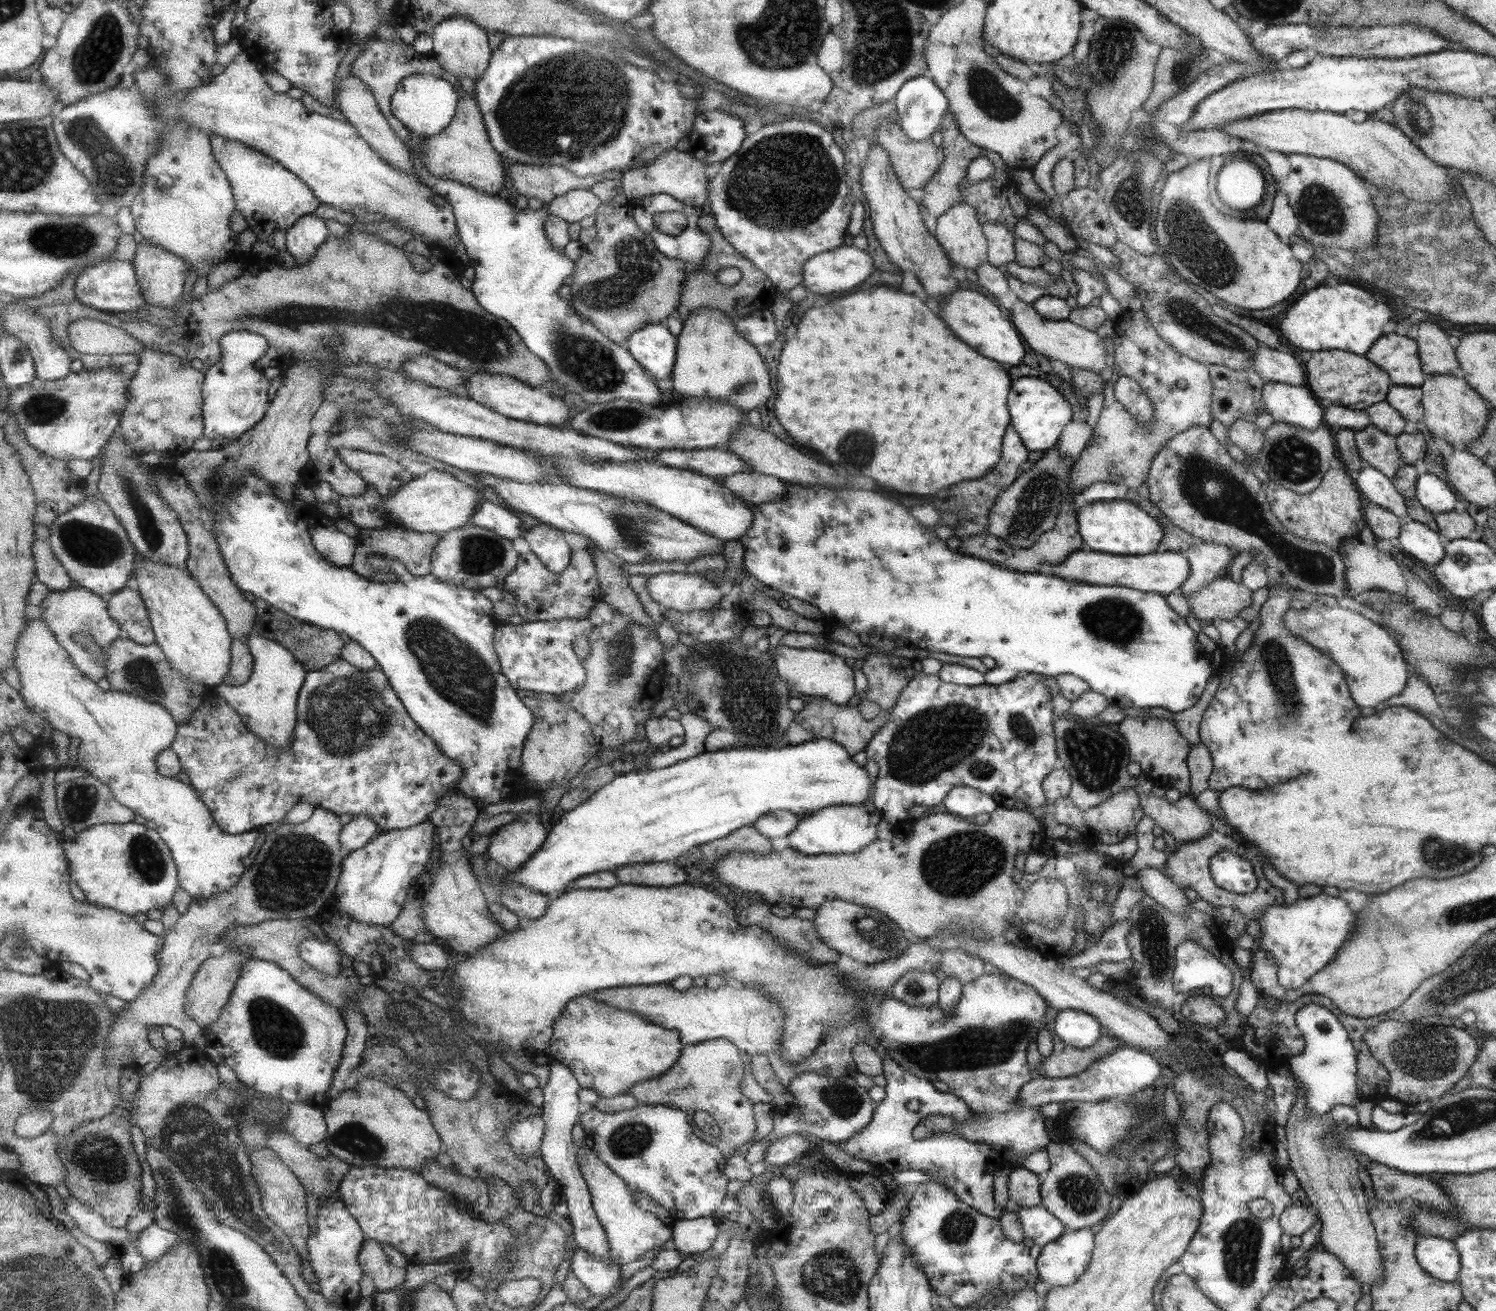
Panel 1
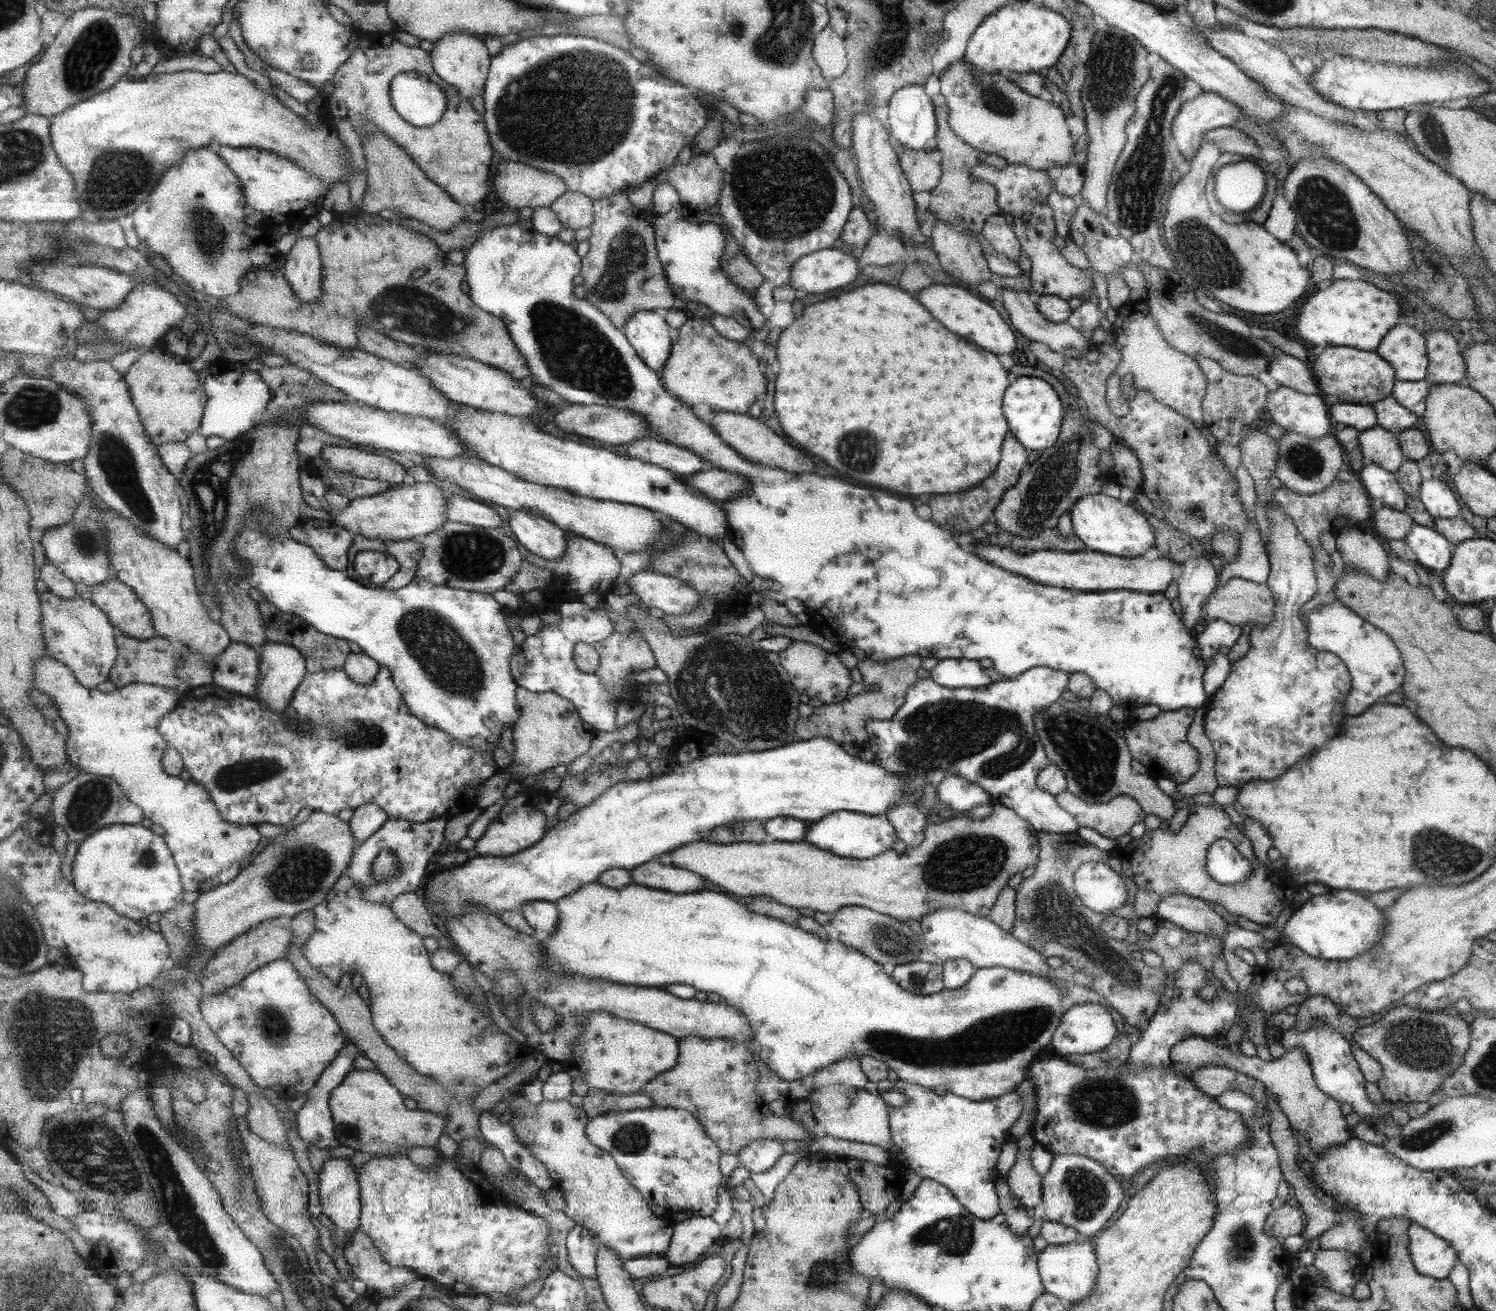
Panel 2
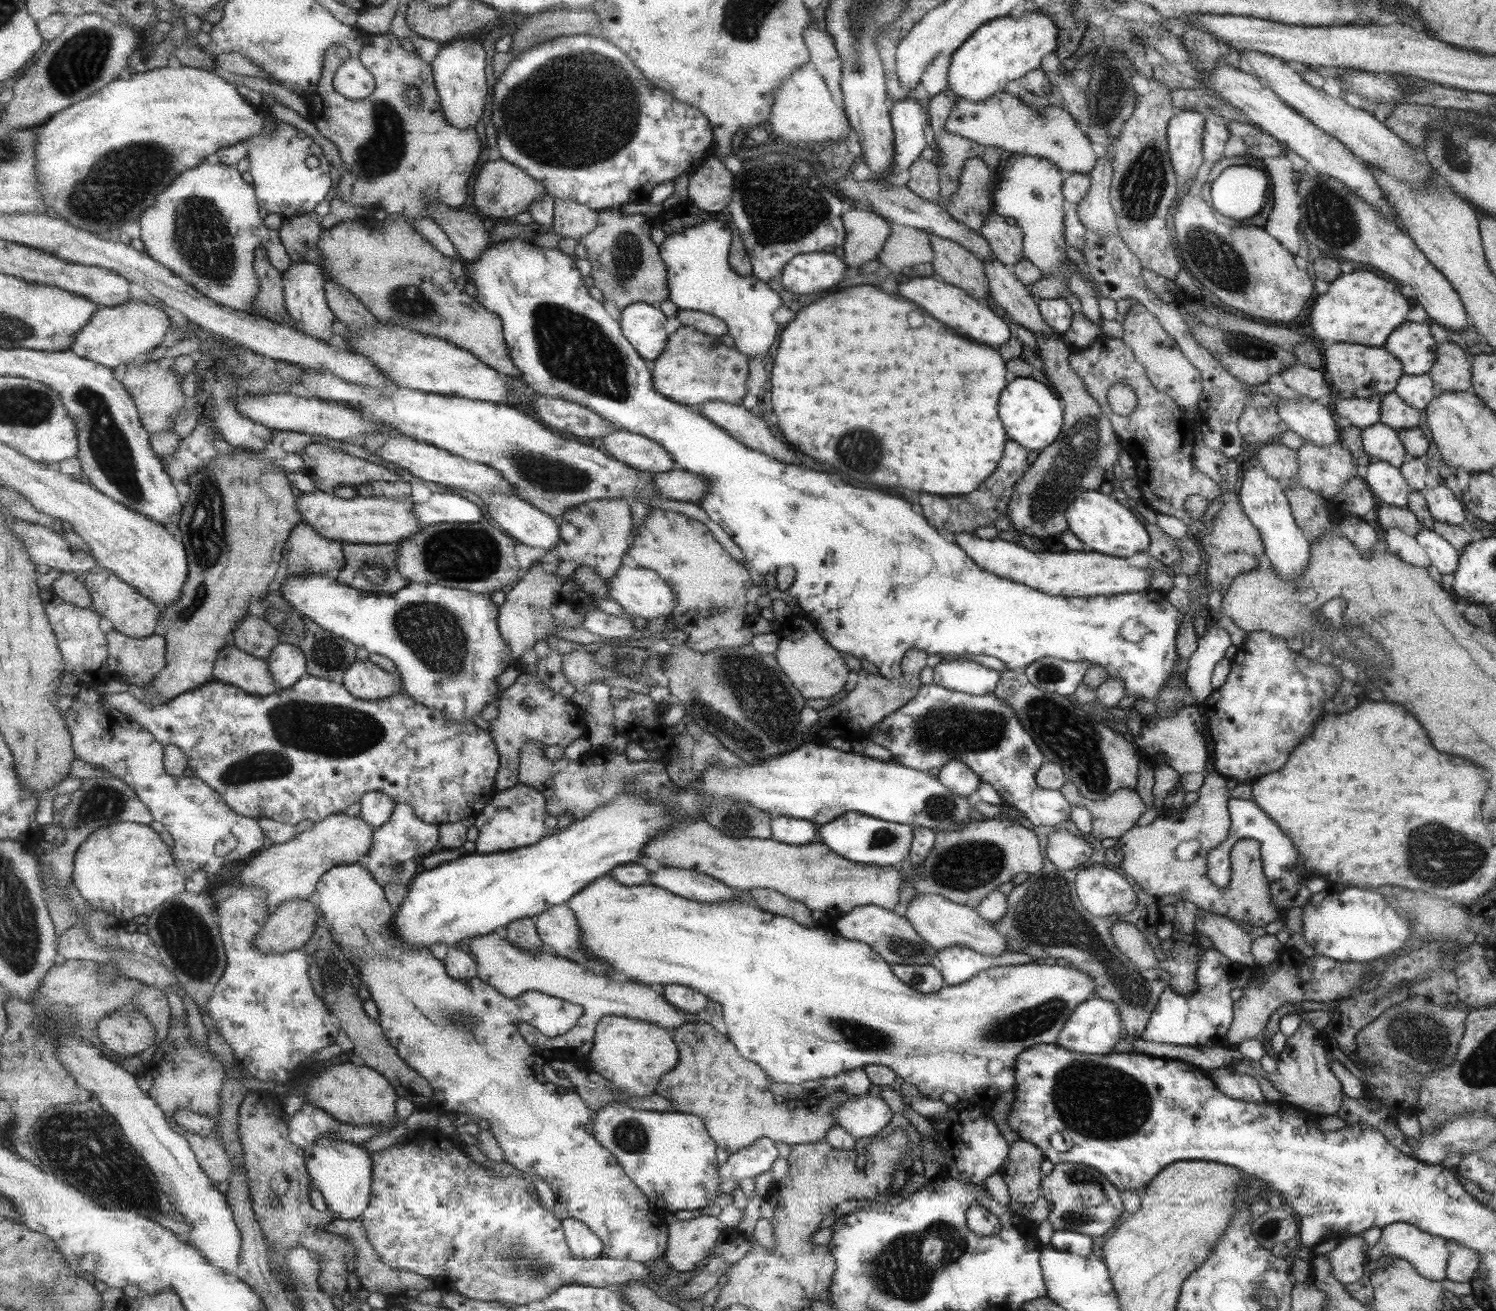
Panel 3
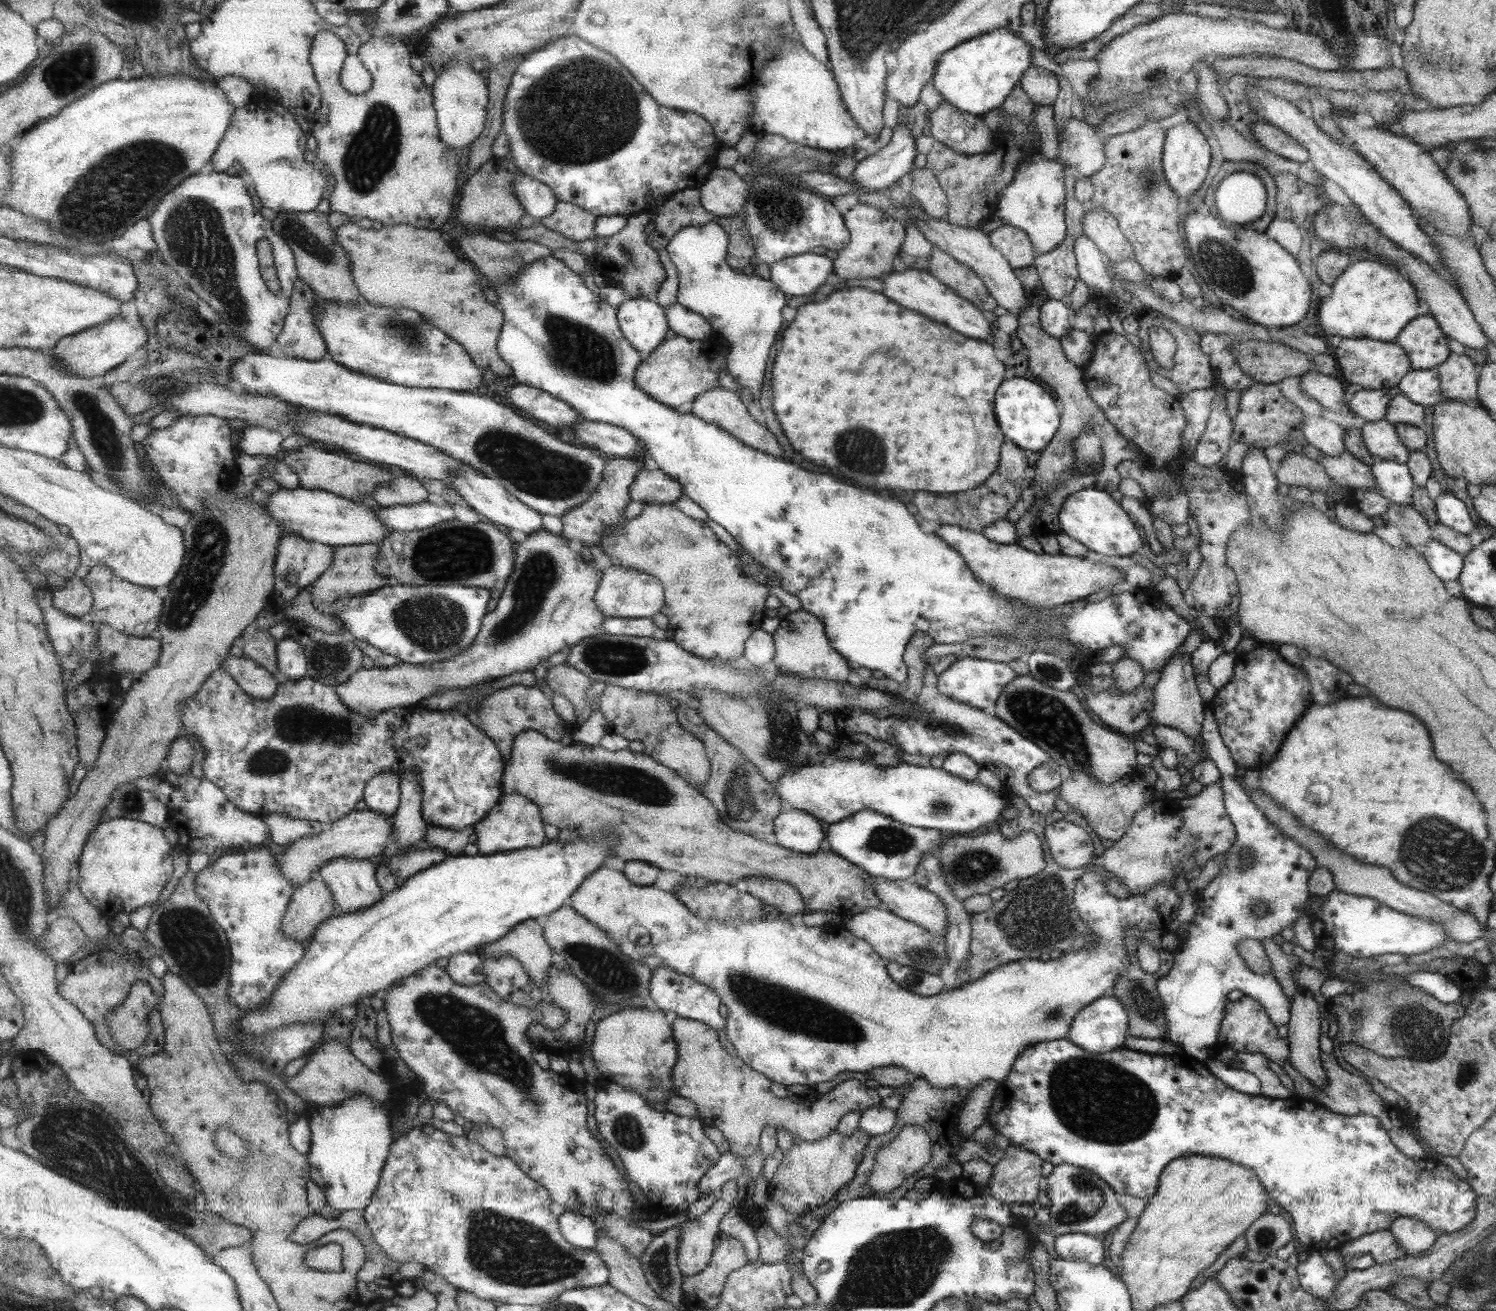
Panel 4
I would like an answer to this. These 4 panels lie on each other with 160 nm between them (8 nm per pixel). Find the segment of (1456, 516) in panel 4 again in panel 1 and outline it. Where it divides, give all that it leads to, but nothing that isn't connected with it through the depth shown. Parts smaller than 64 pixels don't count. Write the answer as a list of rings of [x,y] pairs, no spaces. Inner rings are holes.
[[[1427,471],[1416,475],[1414,498],[1432,514],[1434,512],[1451,512],[1453,504],[1455,504],[1455,494],[1451,490],[1447,490],[1447,484]]]

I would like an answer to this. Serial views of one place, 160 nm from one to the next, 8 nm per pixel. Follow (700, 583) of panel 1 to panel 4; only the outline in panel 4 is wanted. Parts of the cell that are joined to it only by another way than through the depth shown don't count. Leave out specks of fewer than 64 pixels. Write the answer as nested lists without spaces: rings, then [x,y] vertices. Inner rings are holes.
[[[612,564],[603,570],[602,585],[596,594],[599,610],[606,617],[642,619],[655,616],[661,612],[665,604],[665,589],[657,577],[635,568],[627,568],[619,564]]]

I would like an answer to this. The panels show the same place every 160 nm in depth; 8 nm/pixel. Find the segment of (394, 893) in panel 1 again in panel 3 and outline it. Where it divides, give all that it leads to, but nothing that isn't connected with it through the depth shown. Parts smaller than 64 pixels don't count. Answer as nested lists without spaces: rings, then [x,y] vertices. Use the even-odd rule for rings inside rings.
[[[398,804],[394,816],[373,835],[373,849],[365,864],[382,884],[383,888],[391,882],[411,885],[411,881],[422,872],[421,862],[433,854],[435,846],[440,844],[440,825],[423,822],[415,814],[415,808],[409,804]]]

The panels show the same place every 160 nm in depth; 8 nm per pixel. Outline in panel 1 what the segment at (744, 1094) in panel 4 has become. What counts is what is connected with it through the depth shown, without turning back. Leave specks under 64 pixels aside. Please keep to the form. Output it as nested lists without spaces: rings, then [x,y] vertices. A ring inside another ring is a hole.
[[[713,1039],[686,1046],[677,1064],[665,1076],[635,1085],[630,1094],[641,1105],[663,1105],[687,1110],[692,1120],[698,1112],[706,1112],[719,1129],[715,1146],[723,1150],[723,1154],[729,1158],[750,1144],[755,1136],[752,1103],[739,1089],[744,1072],[745,1066],[738,1048],[728,1040]]]

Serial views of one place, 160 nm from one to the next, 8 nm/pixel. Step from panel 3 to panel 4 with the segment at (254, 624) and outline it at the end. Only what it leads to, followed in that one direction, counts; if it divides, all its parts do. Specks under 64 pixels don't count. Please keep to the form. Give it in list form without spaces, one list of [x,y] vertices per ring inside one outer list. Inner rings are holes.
[[[269,629],[245,631],[243,640],[245,640],[243,646],[245,656],[256,660],[260,666],[280,676],[278,641],[271,636]]]

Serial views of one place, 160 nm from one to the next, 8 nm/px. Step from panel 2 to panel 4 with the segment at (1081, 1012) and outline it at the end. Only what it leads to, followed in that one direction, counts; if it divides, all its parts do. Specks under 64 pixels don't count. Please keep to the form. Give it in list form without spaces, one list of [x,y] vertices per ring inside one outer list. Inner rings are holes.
[[[1108,993],[1080,1010],[1065,1039],[1091,1053],[1121,1048],[1127,1032],[1127,1015],[1123,1002]]]

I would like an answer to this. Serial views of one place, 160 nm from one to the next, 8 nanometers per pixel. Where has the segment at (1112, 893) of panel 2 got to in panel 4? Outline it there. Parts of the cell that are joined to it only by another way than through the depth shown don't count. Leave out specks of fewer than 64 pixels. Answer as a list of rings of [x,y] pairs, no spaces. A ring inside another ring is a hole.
[[[604,866],[590,874],[583,881],[583,884],[575,891],[571,900],[571,907],[578,914],[606,930],[614,942],[623,948],[622,951],[625,954],[635,958],[635,960],[639,960],[639,962],[643,958],[643,962],[647,962],[646,965],[653,968],[653,972],[656,968],[667,964],[667,966],[673,966],[681,974],[694,976],[705,986],[712,988],[713,992],[720,997],[720,1002],[728,1010],[724,1024],[725,1036],[733,1045],[737,1057],[746,1063],[747,1066],[753,1067],[759,1074],[766,1075],[771,1082],[778,1082],[783,1084],[783,1086],[789,1086],[790,1084],[812,1085],[829,1082],[840,1072],[869,1073],[871,1070],[878,1069],[879,1067],[895,1065],[906,1070],[910,1078],[923,1077],[935,1088],[957,1087],[959,1090],[964,1088],[966,1091],[971,1090],[980,1080],[994,1080],[1000,1085],[1003,1084],[1003,1080],[1006,1080],[1005,1076],[1008,1076],[1007,1070],[1011,1070],[1011,1064],[1017,1061],[1017,1054],[1021,1054],[1030,1045],[1065,1038],[1069,1033],[1071,1022],[1080,1010],[1090,1004],[1090,1002],[1108,994],[1112,986],[1115,985],[1116,980],[1118,980],[1118,976],[1130,966],[1131,951],[1128,951],[1124,943],[1124,932],[1128,928],[1147,930],[1148,928],[1155,927],[1161,930],[1163,934],[1166,932],[1168,923],[1175,920],[1180,902],[1179,895],[1177,895],[1173,885],[1166,885],[1165,883],[1157,883],[1151,886],[1142,895],[1127,895],[1125,896],[1125,902],[1121,902],[1121,900],[1117,900],[1117,896],[1115,898],[1109,896],[1109,892],[1104,888],[1102,878],[1097,873],[1086,872],[1079,877],[1075,885],[1073,901],[1075,911],[1079,912],[1079,919],[1083,920],[1083,923],[1087,924],[1086,927],[1090,932],[1096,936],[1096,941],[1088,949],[1077,949],[1068,953],[1062,953],[1057,958],[1048,959],[1043,962],[1041,960],[1023,960],[1023,962],[1001,964],[990,970],[990,972],[985,973],[981,978],[968,982],[961,987],[947,989],[941,995],[923,996],[913,994],[911,991],[903,990],[902,987],[899,987],[898,983],[887,974],[886,964],[888,960],[875,954],[870,943],[851,934],[843,926],[835,926],[835,928],[829,924],[819,927],[792,926],[786,917],[780,917],[776,914],[747,922],[733,921],[731,923],[723,923],[723,921],[703,921],[698,916],[693,915],[693,912],[673,892],[669,893],[655,886],[639,886],[637,883],[631,882],[631,879],[627,878],[623,870],[613,870]]]

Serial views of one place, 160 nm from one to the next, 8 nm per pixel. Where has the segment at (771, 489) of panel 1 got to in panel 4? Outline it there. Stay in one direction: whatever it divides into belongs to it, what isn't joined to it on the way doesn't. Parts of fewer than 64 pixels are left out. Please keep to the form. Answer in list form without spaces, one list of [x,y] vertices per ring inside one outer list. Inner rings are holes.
[[[660,467],[654,470],[643,469],[630,486],[632,500],[644,504],[676,504],[684,494],[682,484],[673,480]]]

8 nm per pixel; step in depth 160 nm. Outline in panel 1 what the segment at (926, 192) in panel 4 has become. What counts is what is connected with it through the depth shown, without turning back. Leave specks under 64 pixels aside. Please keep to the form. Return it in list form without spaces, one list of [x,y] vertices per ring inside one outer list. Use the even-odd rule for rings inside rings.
[[[878,119],[871,143],[879,143],[888,152],[894,173],[907,188],[923,188],[939,166],[939,154],[931,140],[915,142],[903,134],[897,122]]]

